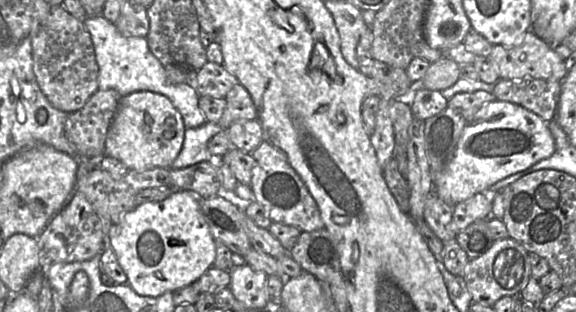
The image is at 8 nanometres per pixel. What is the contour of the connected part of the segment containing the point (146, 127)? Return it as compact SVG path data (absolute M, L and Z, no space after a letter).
M148 91L134 92L119 103L106 138L104 156L121 161L130 170L170 168L182 149L185 131L180 112L166 96Z

